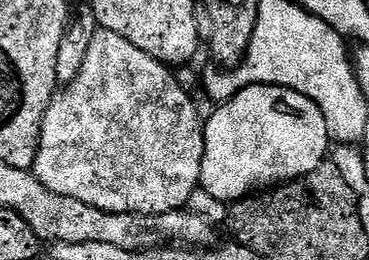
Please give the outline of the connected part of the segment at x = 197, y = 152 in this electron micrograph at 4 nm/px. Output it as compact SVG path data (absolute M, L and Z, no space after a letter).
M98 29L94 33L94 42L86 53L86 61L78 72L78 77L70 81L63 89L57 90L52 96L52 103L46 109L46 117L40 130L40 148L36 154L34 174L46 185L46 189L54 189L54 193L62 193L62 197L74 197L78 201L86 201L86 205L94 205L94 209L102 209L110 213L138 213L139 215L157 215L179 211L187 204L188 198L200 187L200 174L204 160L204 128L202 115L196 108L189 92L181 85L175 74L171 75L169 68L158 62L150 53L142 53L138 45L130 45L126 37L118 37L118 33L110 33Z

